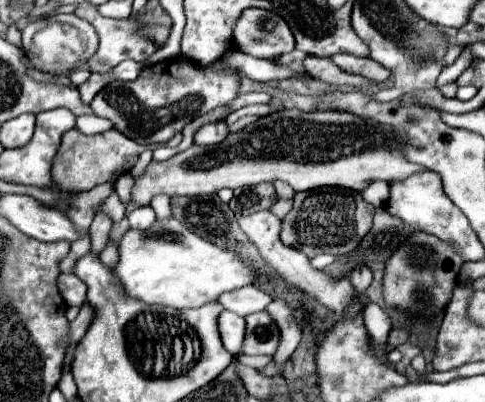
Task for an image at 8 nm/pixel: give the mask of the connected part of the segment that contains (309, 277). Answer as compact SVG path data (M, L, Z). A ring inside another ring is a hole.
M261 211L261 213L253 213L253 215L247 215L247 217L241 217L241 219L239 219L239 227L241 227L241 229L245 231L245 235L257 245L259 253L263 255L263 259L265 259L267 263L271 263L271 265L281 273L281 277L283 277L289 285L295 285L295 287L299 287L301 291L311 293L313 297L321 299L321 303L325 303L325 307L329 307L331 311L337 311L337 313L341 313L341 311L349 305L349 301L355 299L353 287L351 287L351 283L349 283L347 279L331 279L331 277L327 277L323 271L313 269L313 267L309 265L307 257L305 257L301 251L297 251L297 249L293 249L293 247L285 247L285 245L279 241L281 221L279 221L271 211Z

